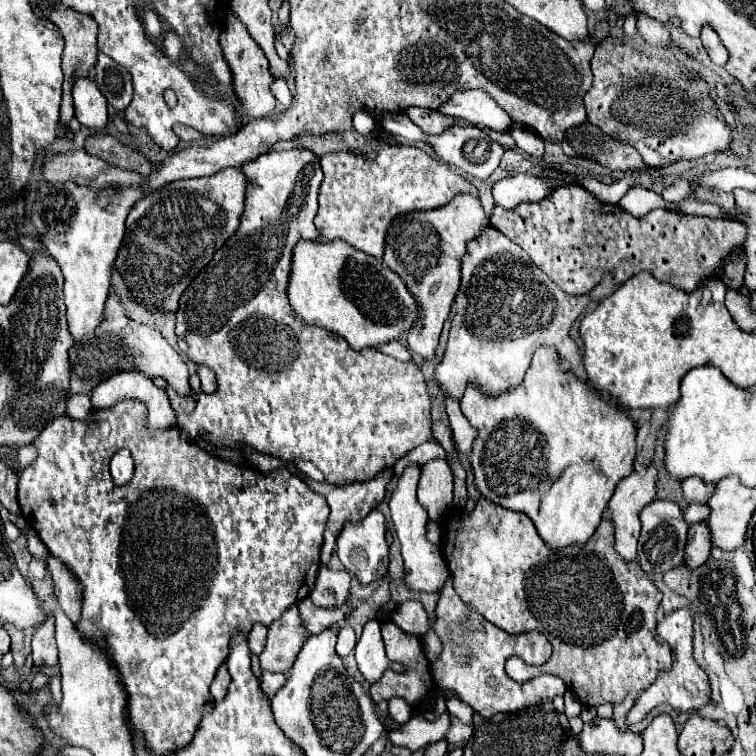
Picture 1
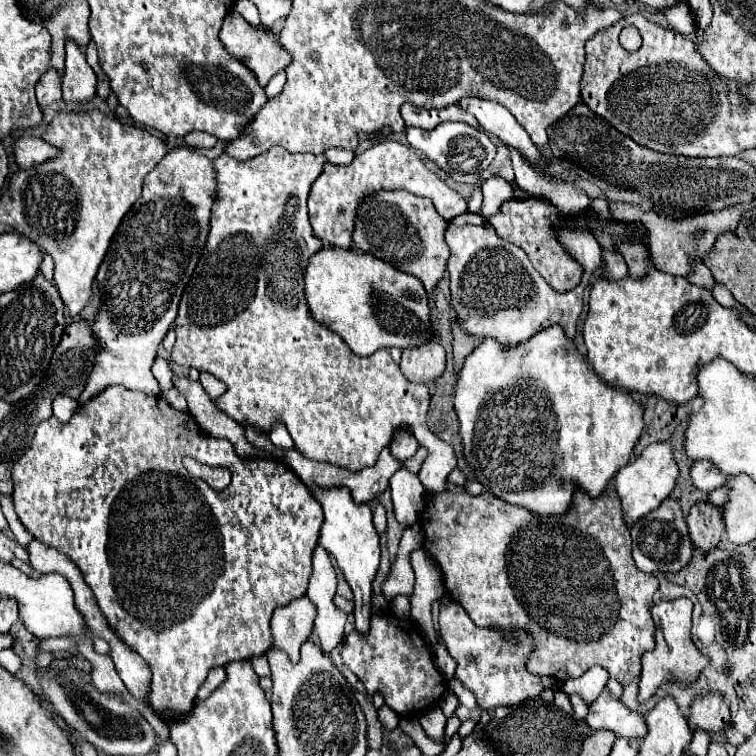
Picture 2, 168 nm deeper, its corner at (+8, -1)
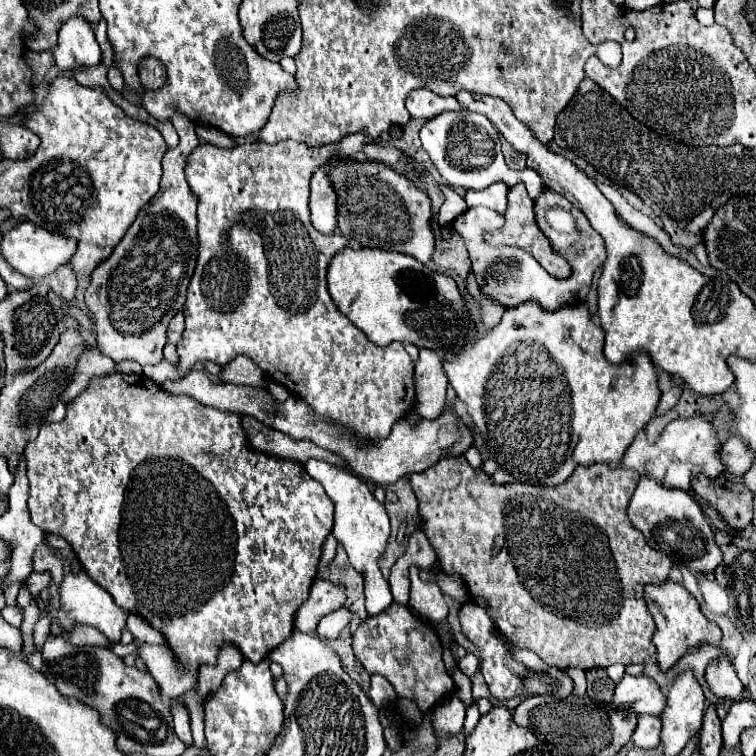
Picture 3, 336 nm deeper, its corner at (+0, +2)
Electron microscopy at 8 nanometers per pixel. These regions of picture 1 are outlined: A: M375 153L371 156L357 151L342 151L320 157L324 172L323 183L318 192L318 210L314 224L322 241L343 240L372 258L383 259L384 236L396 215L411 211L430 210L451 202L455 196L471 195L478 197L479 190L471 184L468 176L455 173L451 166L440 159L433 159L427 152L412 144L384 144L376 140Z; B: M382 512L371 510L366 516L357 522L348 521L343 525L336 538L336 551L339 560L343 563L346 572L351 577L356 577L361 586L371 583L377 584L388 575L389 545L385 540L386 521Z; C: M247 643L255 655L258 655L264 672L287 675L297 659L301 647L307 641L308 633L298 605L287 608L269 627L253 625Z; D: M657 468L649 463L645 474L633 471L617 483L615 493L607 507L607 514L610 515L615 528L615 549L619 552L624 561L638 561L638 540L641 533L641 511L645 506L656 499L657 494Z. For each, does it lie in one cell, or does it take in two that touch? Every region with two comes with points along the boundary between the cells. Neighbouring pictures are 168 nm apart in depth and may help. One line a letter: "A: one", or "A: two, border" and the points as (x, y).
A: one
B: one
C: two, border (268, 627), (265, 645), (259, 655)
D: one

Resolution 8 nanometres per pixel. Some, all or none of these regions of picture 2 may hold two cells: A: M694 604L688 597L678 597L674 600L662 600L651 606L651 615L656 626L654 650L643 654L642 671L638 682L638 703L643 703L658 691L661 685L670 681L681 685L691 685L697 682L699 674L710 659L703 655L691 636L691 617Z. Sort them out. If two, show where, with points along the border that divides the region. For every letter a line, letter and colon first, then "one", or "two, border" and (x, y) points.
A: one

